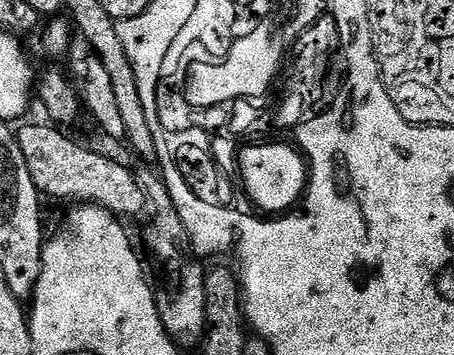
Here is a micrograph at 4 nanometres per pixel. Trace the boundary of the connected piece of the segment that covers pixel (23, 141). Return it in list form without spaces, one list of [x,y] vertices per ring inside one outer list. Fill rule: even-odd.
[[[36,122],[33,126],[24,126],[19,127],[16,130],[16,139],[18,140],[18,148],[22,148],[22,152],[26,156],[26,168],[30,168],[30,180],[34,180],[37,190],[40,191],[41,195],[45,199],[48,198],[65,198],[68,201],[68,204],[91,204],[93,206],[101,206],[104,210],[110,211],[112,214],[119,216],[121,219],[129,220],[128,218],[136,218],[140,213],[145,213],[146,207],[148,205],[148,198],[142,192],[142,188],[138,184],[136,179],[136,174],[133,171],[128,171],[126,167],[123,166],[120,162],[115,162],[112,158],[107,158],[104,154],[99,154],[96,150],[87,150],[80,142],[75,142],[72,138],[67,138],[65,131],[61,129],[59,125],[56,124],[47,124],[48,126],[43,126],[42,123]]]

